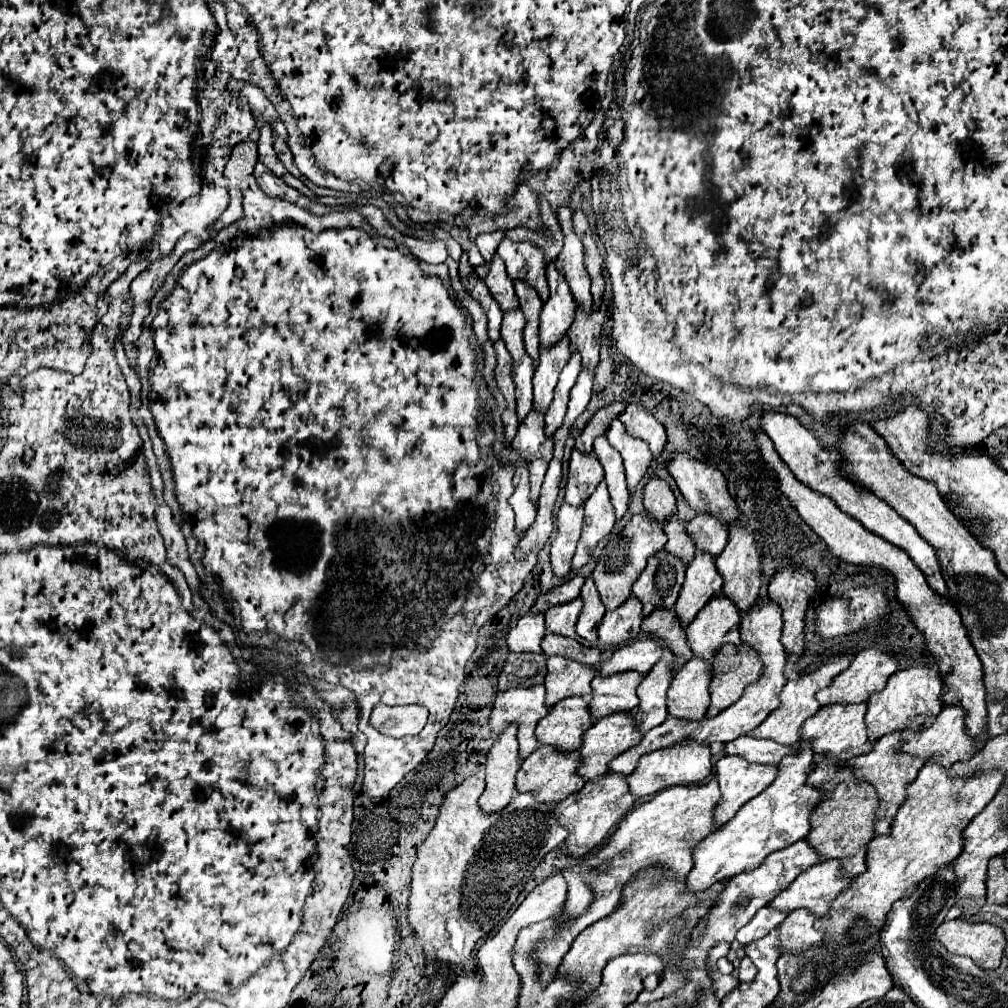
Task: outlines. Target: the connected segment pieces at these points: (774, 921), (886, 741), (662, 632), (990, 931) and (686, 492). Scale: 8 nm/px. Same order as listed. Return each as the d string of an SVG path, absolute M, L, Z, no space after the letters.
M769 904L759 908L757 914L737 932L737 942L741 946L753 942L753 940L759 940L763 938L771 928L775 928L777 924L781 924L785 920L785 910L777 910L777 908L771 908Z
M895 730L895 732L879 738L879 742L873 746L871 752L851 760L851 764L855 764L855 776L873 784L877 794L879 794L879 814L875 818L875 834L887 834L889 832L889 826L893 822L895 812L907 800L907 784L915 780L915 774L919 772L919 766L923 764L923 760L919 756L913 756L913 754L899 750L899 746L903 742L905 740L901 736L901 730Z
M655 608L649 616L643 618L643 632L661 636L665 640L665 644L673 650L673 654L677 656L675 660L675 668L681 666L681 662L685 662L687 658L693 656L691 648L687 646L687 638L685 638L685 626L683 622L675 616L675 610L671 608Z
M945 920L935 928L935 938L949 954L969 956L983 970L997 970L1005 948L1005 934L989 922Z
M675 452L673 458L667 462L667 470L675 478L677 488L681 490L681 494L685 496L685 500L689 502L689 506L695 512L709 512L725 524L729 524L729 522L733 522L741 516L741 512L737 510L733 498L727 494L727 480L725 480L723 472L717 466L707 464L707 462L699 462L689 452Z

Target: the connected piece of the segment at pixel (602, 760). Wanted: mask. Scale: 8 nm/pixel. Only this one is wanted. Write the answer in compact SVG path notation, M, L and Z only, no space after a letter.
M633 712L609 714L607 718L599 718L591 730L583 736L583 766L579 766L579 776L585 780L607 774L609 762L631 746L639 744L643 732L635 722Z

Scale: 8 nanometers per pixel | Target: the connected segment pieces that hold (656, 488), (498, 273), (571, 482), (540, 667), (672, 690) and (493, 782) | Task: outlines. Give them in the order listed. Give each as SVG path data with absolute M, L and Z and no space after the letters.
M649 478L643 488L643 504L645 510L659 522L665 522L675 516L675 496L663 478Z
M495 254L495 258L487 264L487 276L483 276L483 282L493 292L501 310L511 310L519 306L515 298L515 290L513 290L513 280L507 276L505 264L499 258L499 254Z
M573 448L565 484L565 502L581 506L601 480L603 480L603 466L597 460L597 456L593 452L585 454Z
M511 652L499 674L499 690L511 686L531 686L541 684L547 674L547 656L545 654L527 654Z
M693 656L685 662L669 686L667 710L677 718L703 718L709 708L709 684L711 684L711 664Z
M511 722L493 742L485 762L485 792L479 798L479 806L487 812L507 806L515 792L515 774L519 770L519 746L517 724Z

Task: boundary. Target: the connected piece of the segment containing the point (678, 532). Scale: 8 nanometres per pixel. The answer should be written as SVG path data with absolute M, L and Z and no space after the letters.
M671 518L669 522L663 524L663 532L667 534L667 544L665 550L671 554L679 554L685 562L691 560L691 554L695 554L695 542L685 530L685 522Z

